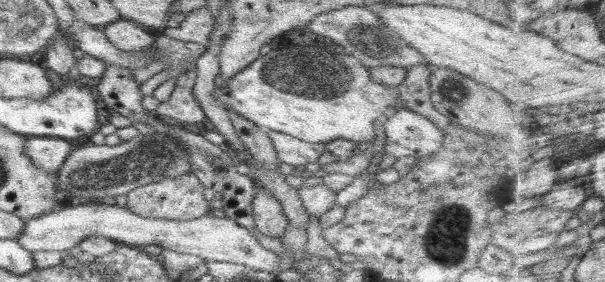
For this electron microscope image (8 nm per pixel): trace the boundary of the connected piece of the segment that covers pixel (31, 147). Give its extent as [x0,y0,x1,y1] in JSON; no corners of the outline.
[25,136,70,175]

